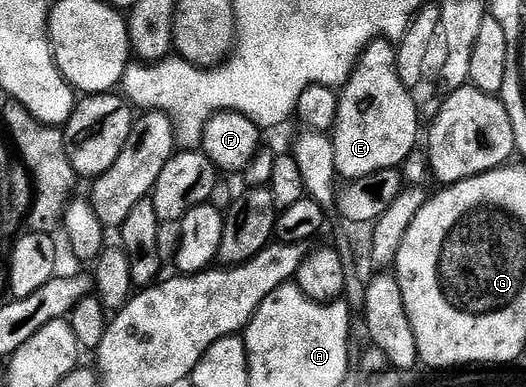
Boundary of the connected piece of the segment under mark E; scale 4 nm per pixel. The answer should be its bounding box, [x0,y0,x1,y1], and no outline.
[330,39,421,179]

